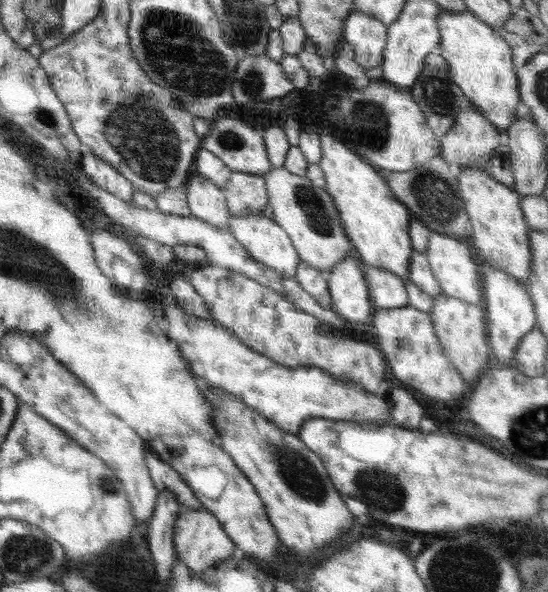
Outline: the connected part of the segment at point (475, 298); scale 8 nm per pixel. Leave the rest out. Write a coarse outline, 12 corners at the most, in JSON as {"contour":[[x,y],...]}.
{"contour":[[433,232],[425,255],[445,296],[482,304],[466,244]]}

